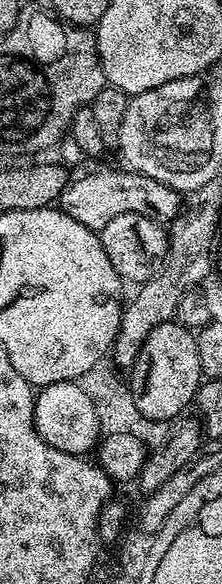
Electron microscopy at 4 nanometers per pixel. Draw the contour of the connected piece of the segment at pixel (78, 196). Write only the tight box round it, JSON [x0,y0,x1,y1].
[57,167,181,231]

